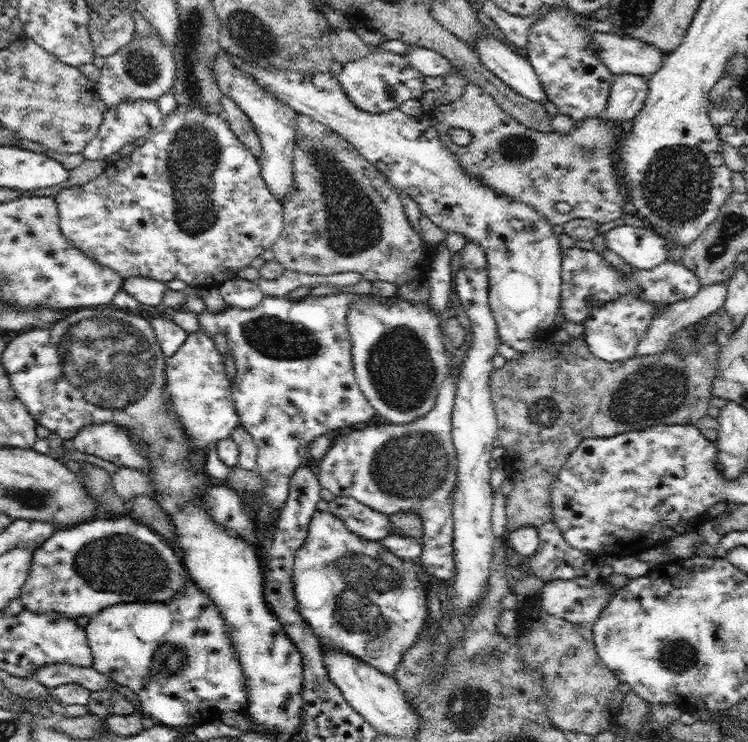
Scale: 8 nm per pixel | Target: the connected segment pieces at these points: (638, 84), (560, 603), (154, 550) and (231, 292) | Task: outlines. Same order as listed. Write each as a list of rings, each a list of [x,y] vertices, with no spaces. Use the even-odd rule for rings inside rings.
[[[614,75],[605,117],[614,125],[627,129],[635,116],[644,108],[648,98],[648,82],[641,75]]]
[[[552,580],[542,594],[542,611],[570,623],[592,626],[618,591],[607,582],[582,587],[576,581]]]
[[[128,515],[122,516],[120,520],[94,520],[88,524],[59,527],[40,549],[33,552],[30,576],[25,581],[19,598],[30,612],[58,612],[75,620],[81,616],[92,618],[100,610],[116,604],[166,603],[192,583],[181,554],[155,530]]]
[[[239,277],[224,281],[218,289],[227,306],[244,310],[256,308],[264,296],[256,280],[240,279]]]

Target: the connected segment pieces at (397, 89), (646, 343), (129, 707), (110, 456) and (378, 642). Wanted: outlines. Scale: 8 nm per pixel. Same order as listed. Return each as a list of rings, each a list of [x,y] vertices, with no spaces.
[[[374,49],[360,60],[352,60],[343,65],[337,78],[346,97],[361,110],[372,114],[385,113],[399,108],[406,100],[424,100],[427,92],[423,75],[409,64],[407,56],[392,53],[386,49]]]
[[[728,281],[703,286],[696,296],[686,300],[679,300],[678,302],[669,305],[661,315],[654,316],[648,330],[645,332],[646,336],[642,338],[640,346],[636,349],[637,356],[646,356],[664,352],[678,330],[690,328],[692,324],[696,324],[696,322],[699,322],[702,318],[706,318],[706,316],[718,312],[720,308],[725,306],[727,286]]]
[[[92,692],[86,706],[88,712],[102,719],[106,719],[108,715],[129,715],[138,711],[137,706],[126,700],[120,692]]]
[[[113,422],[84,426],[72,440],[75,450],[109,460],[117,467],[149,471],[149,460],[136,448],[132,435]]]
[[[316,509],[310,524],[308,524],[308,535],[304,545],[296,552],[295,562],[293,565],[293,578],[294,582],[294,594],[296,601],[298,601],[298,609],[302,613],[302,617],[308,621],[308,625],[312,627],[314,634],[319,638],[321,644],[327,644],[332,648],[337,648],[345,652],[345,654],[351,654],[364,662],[367,662],[370,666],[377,668],[378,671],[384,673],[384,675],[394,677],[398,671],[398,666],[402,660],[404,653],[415,645],[415,642],[425,633],[430,621],[428,606],[427,606],[427,594],[424,590],[424,584],[420,582],[420,578],[417,574],[419,565],[416,560],[401,560],[398,556],[395,556],[390,550],[387,550],[380,541],[365,540],[356,533],[350,531],[346,527],[346,523],[332,515],[332,513],[326,511],[319,511]]]

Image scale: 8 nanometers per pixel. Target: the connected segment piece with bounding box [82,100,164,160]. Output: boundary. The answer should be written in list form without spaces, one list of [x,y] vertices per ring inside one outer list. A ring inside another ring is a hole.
[[[152,100],[125,101],[114,109],[107,108],[106,112],[104,112],[103,122],[99,127],[98,135],[86,145],[82,153],[90,160],[106,159],[110,154],[118,152],[122,146],[133,143],[139,138],[146,138],[162,125],[163,118],[157,102]]]

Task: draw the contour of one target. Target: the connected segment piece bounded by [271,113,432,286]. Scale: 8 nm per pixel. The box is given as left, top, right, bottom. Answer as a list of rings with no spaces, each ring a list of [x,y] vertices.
[[[301,113],[296,115],[296,141],[297,149],[292,154],[296,186],[291,196],[282,201],[283,229],[271,246],[274,258],[285,270],[320,275],[359,272],[368,280],[384,280],[397,286],[427,279],[432,259],[422,245],[422,237],[408,222],[399,192],[388,177],[340,134]]]

